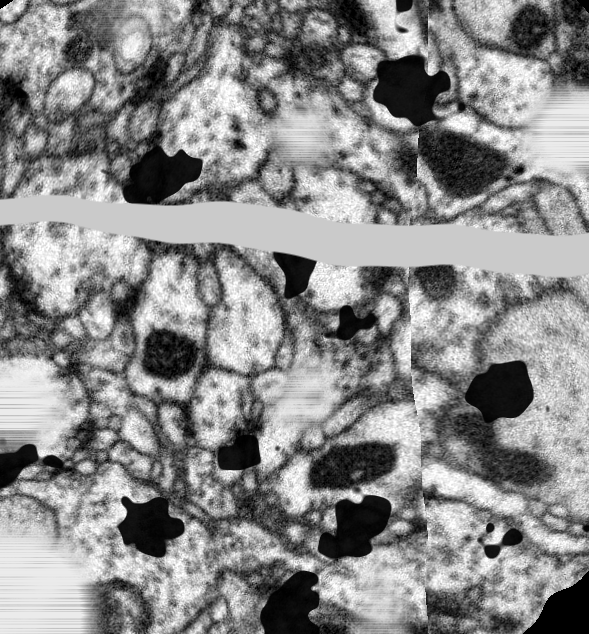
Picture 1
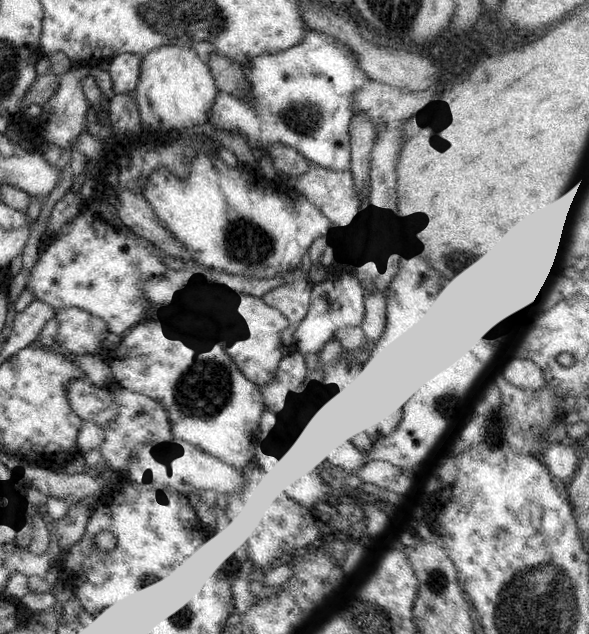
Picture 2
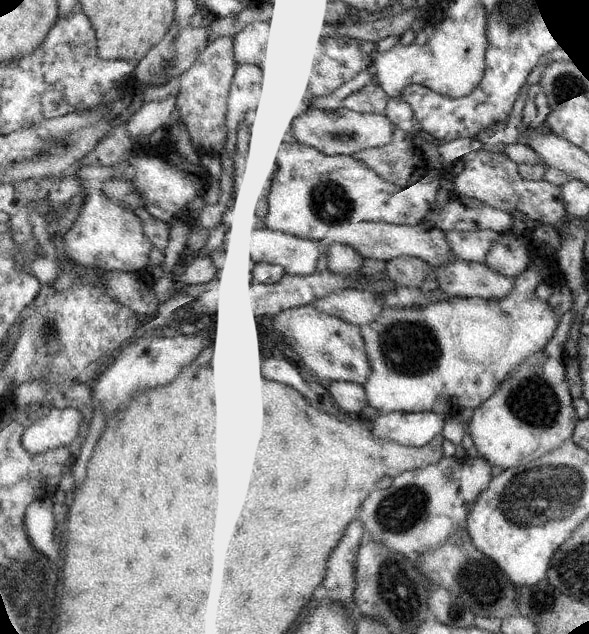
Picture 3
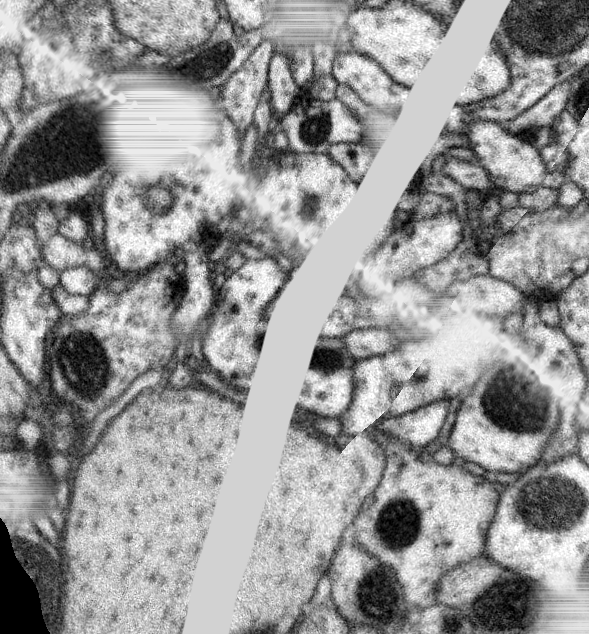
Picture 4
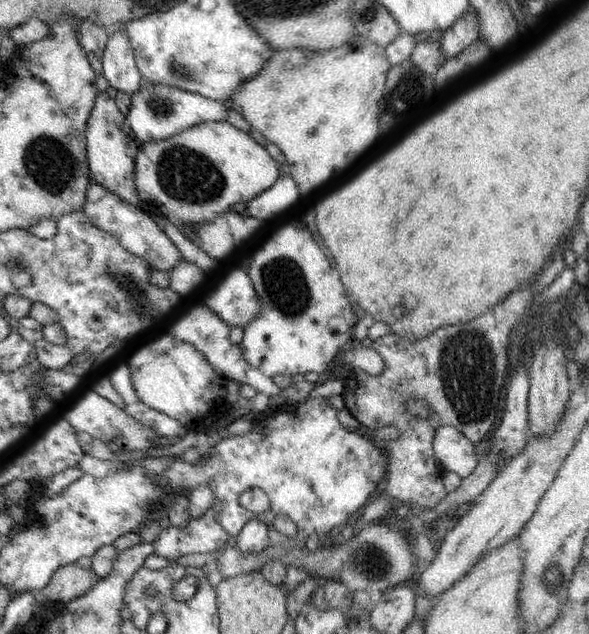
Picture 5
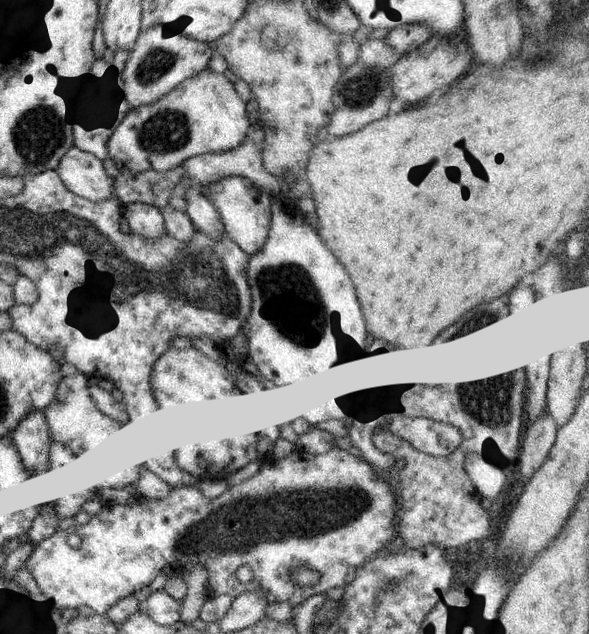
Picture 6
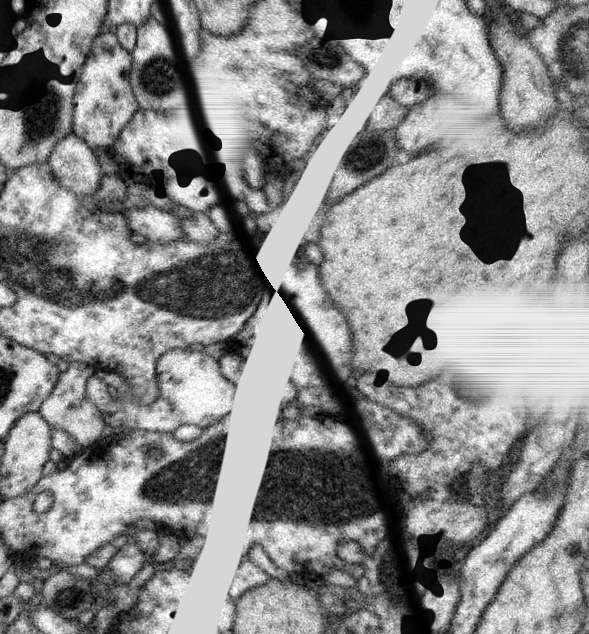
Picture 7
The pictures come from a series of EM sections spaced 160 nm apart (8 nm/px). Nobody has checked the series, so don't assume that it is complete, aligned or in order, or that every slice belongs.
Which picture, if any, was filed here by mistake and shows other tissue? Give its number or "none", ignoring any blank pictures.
none

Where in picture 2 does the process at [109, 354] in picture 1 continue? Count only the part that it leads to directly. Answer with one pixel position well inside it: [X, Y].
[141, 422]

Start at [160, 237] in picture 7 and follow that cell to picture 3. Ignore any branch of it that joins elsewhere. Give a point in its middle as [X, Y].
[377, 239]

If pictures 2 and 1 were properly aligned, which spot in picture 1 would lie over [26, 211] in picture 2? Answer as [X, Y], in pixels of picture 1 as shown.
[206, 29]

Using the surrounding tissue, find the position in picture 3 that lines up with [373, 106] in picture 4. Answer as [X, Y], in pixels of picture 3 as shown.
[420, 120]

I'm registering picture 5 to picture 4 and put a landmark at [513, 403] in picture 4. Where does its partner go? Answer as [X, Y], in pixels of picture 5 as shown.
[187, 169]

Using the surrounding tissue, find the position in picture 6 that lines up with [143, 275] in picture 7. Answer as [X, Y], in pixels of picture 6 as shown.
[130, 262]

